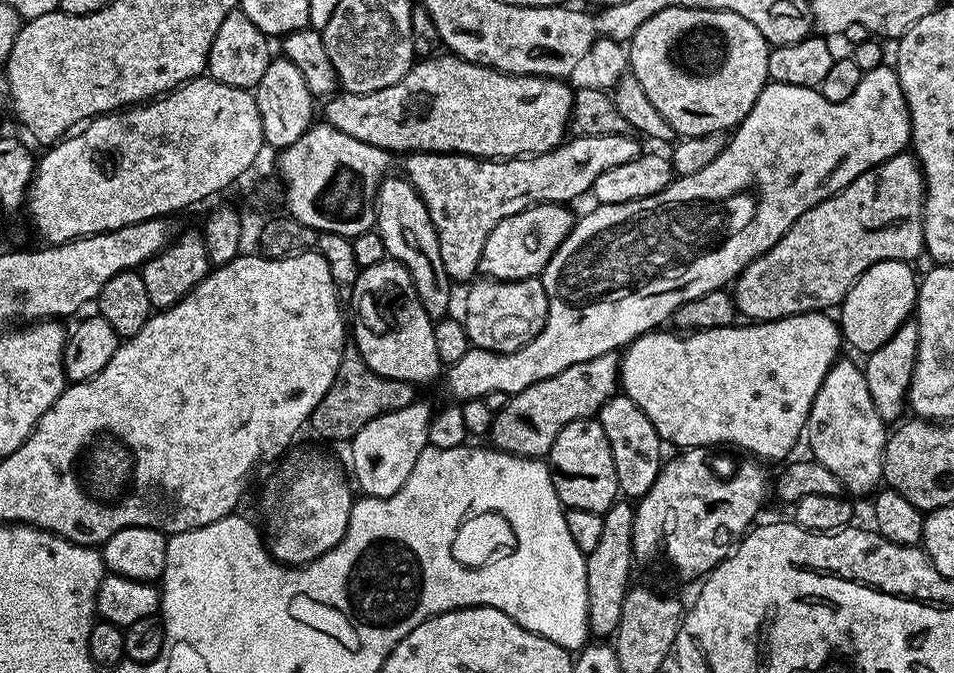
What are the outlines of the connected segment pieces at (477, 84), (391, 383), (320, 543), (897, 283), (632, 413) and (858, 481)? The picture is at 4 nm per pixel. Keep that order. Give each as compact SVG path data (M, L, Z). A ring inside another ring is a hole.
M443 55L414 63L400 81L385 89L373 93L337 91L323 101L323 119L334 126L334 130L342 130L342 134L350 134L350 138L358 138L358 142L384 148L389 154L442 152L494 160L535 156L564 143L572 119L573 85L555 76L510 76L458 56Z
M359 354L345 355L340 361L340 374L334 378L330 390L318 402L312 411L310 428L313 428L324 440L351 441L352 437L374 418L382 414L390 414L390 410L402 410L402 406L410 406L417 399L417 389L407 380L395 380L374 374L366 366L363 356Z
M308 448L287 456L279 461L281 464L265 482L260 496L260 516L264 519L262 539L279 564L299 566L317 560L342 542L350 522L354 488L345 465L343 468L328 452Z
M887 260L886 262L878 262L874 266L870 266L860 275L858 282L854 282L854 286L846 294L846 298L838 306L838 323L840 326L840 335L843 343L848 344L852 348L857 348L861 354L867 354L878 350L878 346L882 346L886 342L890 342L890 338L901 328L904 323L916 311L916 294L918 291L918 272L912 269L913 265L907 260Z
M617 394L603 404L598 413L602 430L606 430L606 442L610 442L610 454L614 454L614 470L620 492L628 498L645 496L654 486L662 467L660 447L662 441L654 422L642 414L642 410L628 396Z
M837 359L833 364L810 406L806 444L808 440L812 447L811 459L826 466L826 470L838 478L841 489L845 493L853 492L848 494L856 497L863 492L871 493L877 487L875 484L883 481L884 445L888 442L889 433L884 432L886 422L878 414L874 398L870 398L870 386L866 386L863 367L844 359Z

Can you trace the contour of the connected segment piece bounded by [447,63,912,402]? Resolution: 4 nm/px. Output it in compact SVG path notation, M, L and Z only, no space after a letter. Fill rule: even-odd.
M887 63L879 64L874 70L863 73L858 82L858 90L854 90L854 94L850 94L850 98L846 98L846 102L841 104L822 98L820 91L814 88L786 86L771 82L765 84L762 94L758 94L758 102L754 102L750 114L742 123L736 125L734 131L727 137L722 154L718 154L718 158L714 158L714 162L710 162L710 166L702 166L702 170L698 170L698 174L673 179L672 183L658 194L650 194L646 198L638 198L634 202L596 204L581 220L579 217L568 232L568 237L558 246L558 250L550 258L550 262L544 267L542 273L542 281L549 298L548 321L545 322L544 329L537 336L533 336L528 344L522 345L520 349L513 352L491 352L473 346L469 347L468 352L462 354L462 358L458 358L458 362L447 369L449 394L456 399L453 401L463 402L482 400L484 396L495 391L506 391L509 394L521 392L526 390L526 386L534 386L534 382L542 382L554 374L562 374L562 370L566 370L570 366L578 366L578 362L598 358L607 352L616 352L637 340L642 334L667 325L672 319L674 310L678 310L678 306L682 306L682 302L702 298L702 294L710 294L710 290L727 289L740 275L742 269L754 258L758 258L763 252L770 250L770 246L774 246L774 242L778 242L778 238L782 238L782 234L786 234L786 230L790 230L790 226L799 216L806 214L806 210L818 206L818 202L840 192L866 170L870 170L874 166L894 158L899 152L905 151L909 147L911 138L912 123L906 106L906 98L902 94L902 86L898 82L895 67L889 66Z

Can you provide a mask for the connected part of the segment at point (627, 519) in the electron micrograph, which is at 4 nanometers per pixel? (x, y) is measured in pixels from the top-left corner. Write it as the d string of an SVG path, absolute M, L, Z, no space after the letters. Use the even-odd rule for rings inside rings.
M617 499L602 513L602 535L595 550L586 553L586 598L588 599L588 631L596 638L615 637L616 627L622 618L622 602L630 587L628 575L632 572L632 530L634 528L635 507L627 499Z

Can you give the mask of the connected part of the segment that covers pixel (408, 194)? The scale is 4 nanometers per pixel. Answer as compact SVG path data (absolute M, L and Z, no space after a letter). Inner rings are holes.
M385 175L376 191L375 229L382 238L385 253L402 264L410 274L415 293L427 316L433 322L445 319L449 315L454 284L446 274L436 227L426 210L424 200L416 193L416 187L408 179L392 175Z

